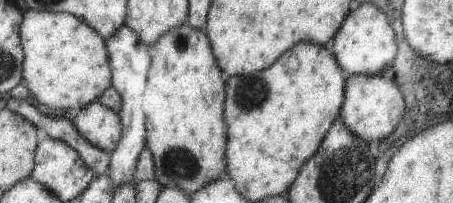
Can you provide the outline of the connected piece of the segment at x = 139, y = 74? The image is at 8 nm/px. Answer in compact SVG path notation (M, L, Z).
M125 24L115 30L106 40L108 62L111 72L111 86L121 98L121 107L117 112L120 117L121 137L116 148L109 153L108 176L117 187L123 182L133 182L133 170L138 155L145 145L145 116L143 96L147 81L147 72L151 63L149 45L144 44L138 35Z

